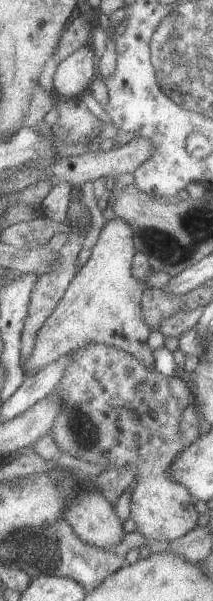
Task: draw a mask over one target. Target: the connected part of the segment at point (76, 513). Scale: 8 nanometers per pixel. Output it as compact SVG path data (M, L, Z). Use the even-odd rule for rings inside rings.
M98 490L73 499L64 518L84 542L111 547L123 541L125 530L115 506Z

